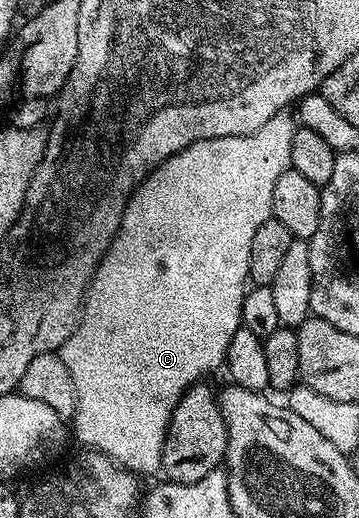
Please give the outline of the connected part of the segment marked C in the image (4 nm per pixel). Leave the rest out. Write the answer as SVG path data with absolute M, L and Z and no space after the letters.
M289 111L279 112L260 130L243 136L229 136L228 138L208 138L172 154L159 168L154 168L146 179L134 189L138 195L138 244L120 244L120 233L114 235L110 248L104 258L98 263L97 270L90 280L86 291L86 299L82 301L82 315L78 317L76 330L58 349L58 357L68 366L68 374L72 374L72 383L76 386L76 410L72 417L72 436L87 449L103 452L106 456L127 468L129 472L145 478L162 470L162 447L166 431L170 425L172 414L176 406L192 385L199 383L209 372L220 369L226 363L228 346L232 336L242 327L242 300L248 291L250 271L248 270L248 254L252 254L252 238L264 222L272 216L272 189L280 174L290 167L292 158L292 134L296 127L296 120Z

